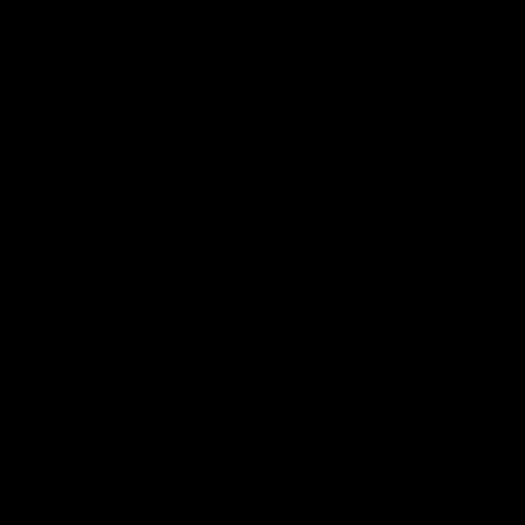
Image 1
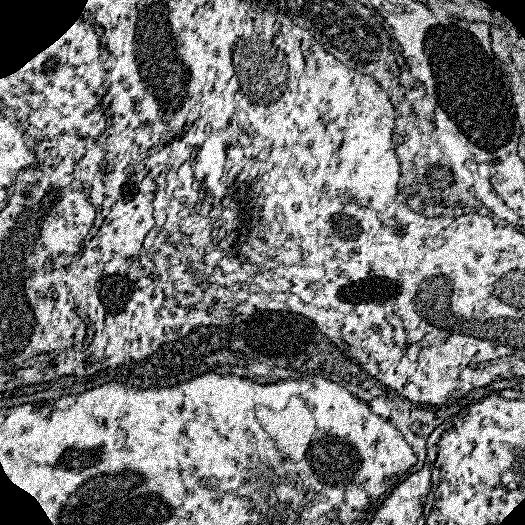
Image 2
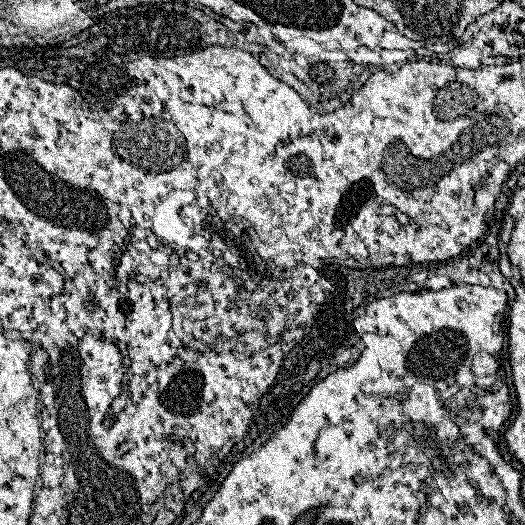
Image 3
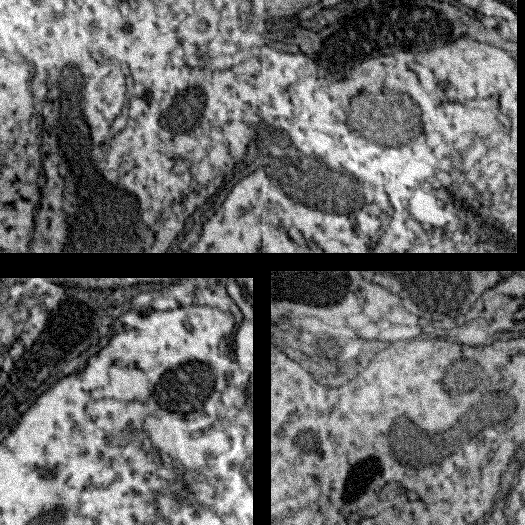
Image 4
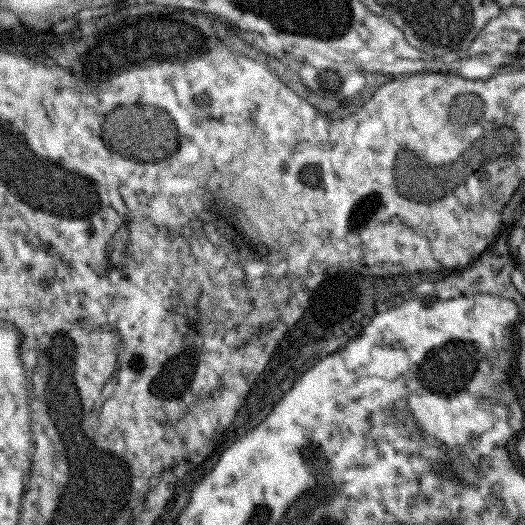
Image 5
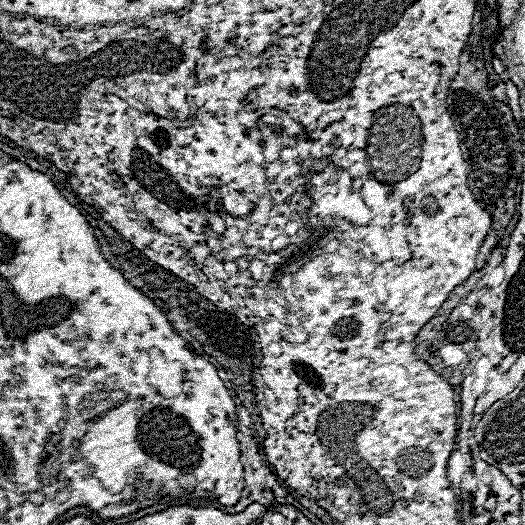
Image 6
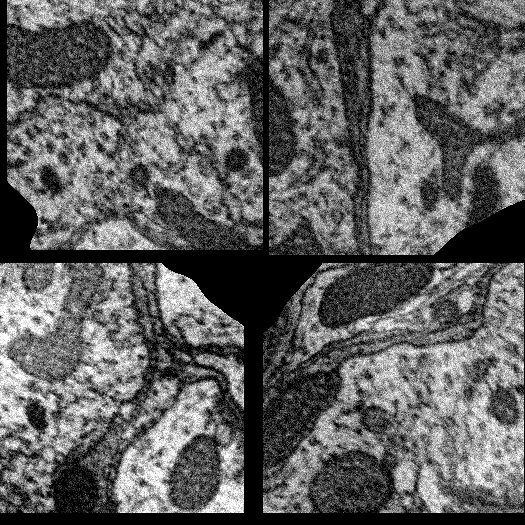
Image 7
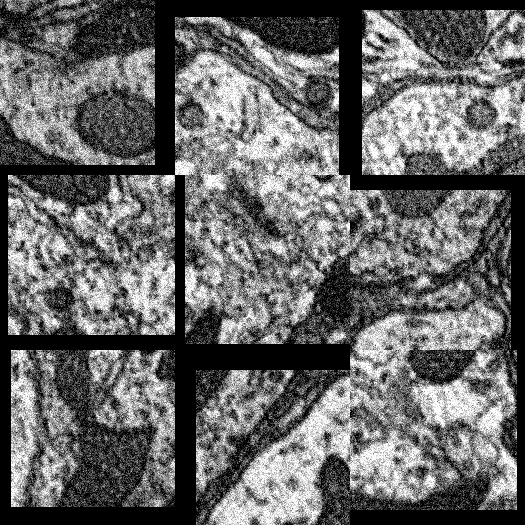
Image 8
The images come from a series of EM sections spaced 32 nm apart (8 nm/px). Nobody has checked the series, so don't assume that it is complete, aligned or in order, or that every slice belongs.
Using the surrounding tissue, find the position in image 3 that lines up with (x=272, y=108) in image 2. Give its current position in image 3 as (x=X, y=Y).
(x=187, y=158)

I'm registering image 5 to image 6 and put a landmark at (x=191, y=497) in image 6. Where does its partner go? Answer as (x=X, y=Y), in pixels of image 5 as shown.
(x=511, y=351)

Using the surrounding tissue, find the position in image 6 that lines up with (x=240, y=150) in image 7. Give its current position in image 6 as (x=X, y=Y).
(x=164, y=147)

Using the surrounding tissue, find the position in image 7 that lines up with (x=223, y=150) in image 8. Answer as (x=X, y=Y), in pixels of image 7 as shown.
(x=421, y=428)

